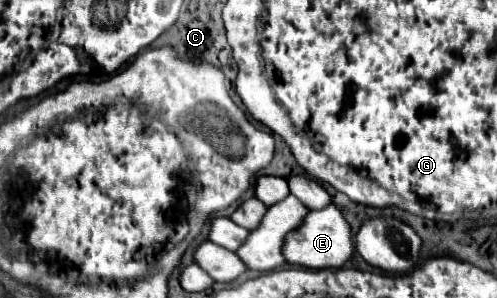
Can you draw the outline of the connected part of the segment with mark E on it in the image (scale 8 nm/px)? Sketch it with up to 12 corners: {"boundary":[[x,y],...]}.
{"boundary":[[331,203],[285,237],[285,261],[337,269],[353,253],[351,227]]}

